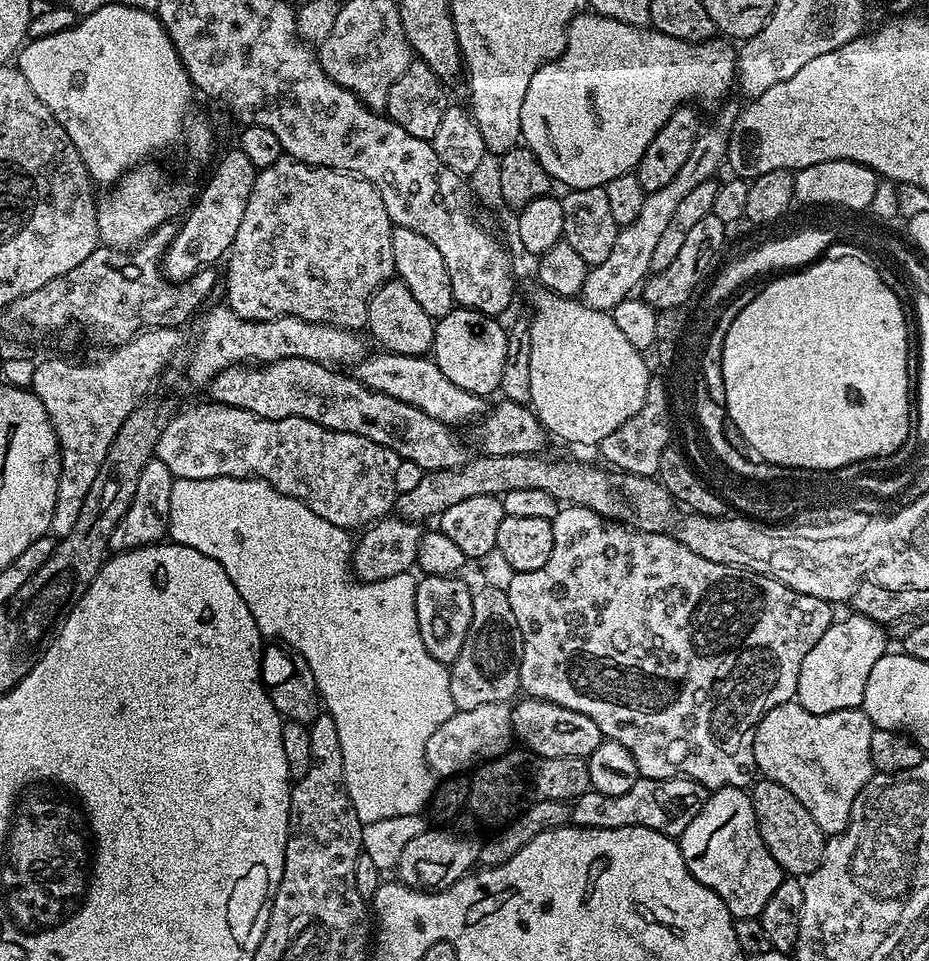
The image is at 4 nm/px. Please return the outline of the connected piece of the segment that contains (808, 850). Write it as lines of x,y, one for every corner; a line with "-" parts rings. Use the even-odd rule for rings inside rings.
757,779
751,785
750,795
754,806
754,818
758,826
758,834
762,834
762,842
766,842
766,850
770,850
770,858
778,862
778,866
789,877
803,878
810,875
822,862
822,854
826,837
824,831
810,818
810,810
786,790
786,786
778,786
778,782

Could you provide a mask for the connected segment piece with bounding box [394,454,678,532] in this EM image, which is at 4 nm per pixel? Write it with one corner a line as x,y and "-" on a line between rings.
478,454
460,468
425,472
418,486
397,495
395,515
401,520
425,522
431,516
432,519
440,517
443,512
450,510
450,506
466,498
503,497
510,490
546,490
546,494
558,502
594,510
606,520
626,524
630,528
637,528
639,532
668,532
671,529
678,505
659,479
618,472
608,466
595,468
592,464
578,464
574,460
547,460
546,457
544,454

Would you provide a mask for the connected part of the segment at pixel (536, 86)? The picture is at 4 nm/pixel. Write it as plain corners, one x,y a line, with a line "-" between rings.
585,10
570,22
566,46
560,57
543,64
534,74
534,78
530,78
530,86
526,86
526,102
522,110
522,130
520,131
523,143
536,155
538,162
542,162
546,174
551,176
557,185
565,184
565,189
568,190
603,188
605,184
614,182
614,178
627,172
635,172
642,154
646,154
646,146
650,146
650,142
654,142
654,134
658,134
658,130
662,130
662,126
666,126
666,118
670,118
670,114
674,114
676,108
687,105
689,102
696,102
692,100
720,100
731,88
733,91
736,84
737,55
737,49
724,38
713,38
704,40
701,44
691,44
685,40
670,38
670,34
657,32
651,26
635,28
626,22
618,22
614,18
606,18
597,12

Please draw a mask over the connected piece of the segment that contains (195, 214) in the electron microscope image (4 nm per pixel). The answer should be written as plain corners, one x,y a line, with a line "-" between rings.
232,146
229,152
221,154
204,189
198,192
194,203
179,221
180,229
174,242
170,242
164,252
162,274
167,280
189,280
204,268
213,267
217,263
215,260
223,261
227,257
228,249
234,242
234,234
238,234
238,226
242,226
246,202
250,202
250,190
254,190
257,171
254,162
250,162
250,158
246,158
246,154
242,154
238,146

